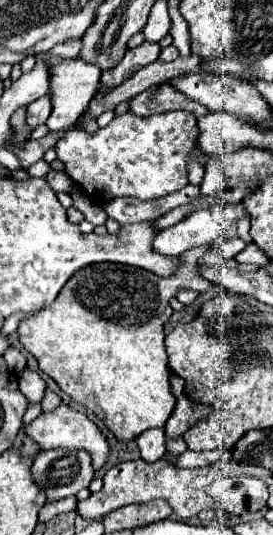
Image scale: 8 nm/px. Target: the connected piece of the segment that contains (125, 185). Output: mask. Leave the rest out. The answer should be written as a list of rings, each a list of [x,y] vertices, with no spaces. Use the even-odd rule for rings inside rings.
[[[125,112],[115,116],[105,128],[97,128],[95,132],[87,132],[85,128],[67,130],[65,136],[55,144],[57,158],[65,164],[65,172],[77,182],[93,200],[113,200],[117,196],[135,196],[141,200],[161,198],[165,194],[173,194],[187,184],[187,168],[185,160],[191,150],[197,148],[197,118],[189,112],[165,112],[157,116],[133,116]]]

